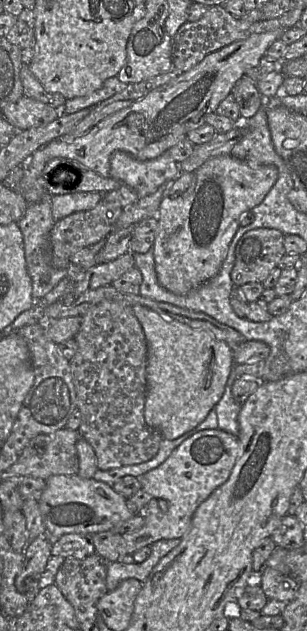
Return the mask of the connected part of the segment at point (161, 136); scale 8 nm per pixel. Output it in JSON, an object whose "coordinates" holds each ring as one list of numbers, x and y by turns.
{"coordinates":[[274,30,259,34,251,34,243,40,233,42,216,52,208,54,191,70,178,74,172,81,151,91,147,96,130,107,122,109,101,120,85,135,74,139,70,143,56,139,44,145,34,152,29,161,25,164,26,169,32,173,32,175,36,175,39,178,42,177,43,170,48,162,60,158,76,162,102,177,110,177,110,157,114,152,125,152,140,161,157,158,179,141,186,139,188,132,202,126,204,124,204,117,216,111,218,105,231,94,234,86,245,73,258,65,260,59,265,56,268,47,276,40,279,40,283,32,283,30]]}

